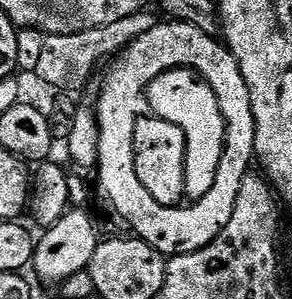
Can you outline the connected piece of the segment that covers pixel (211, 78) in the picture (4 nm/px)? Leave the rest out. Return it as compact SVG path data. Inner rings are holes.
M174 19L164 20L162 23L156 23L149 31L145 31L137 39L133 39L131 44L127 46L121 53L114 58L113 63L115 66L107 73L107 78L103 81L103 90L99 93L99 105L97 104L97 116L99 119L99 154L97 160L97 174L99 173L99 193L107 200L107 205L128 225L130 232L134 236L138 237L140 241L149 243L149 247L153 247L157 252L162 253L164 257L170 259L172 257L180 257L181 255L189 255L193 251L201 251L209 243L213 243L213 239L217 239L219 232L225 227L225 223L229 223L229 219L233 215L233 207L237 207L237 191L241 191L241 179L245 179L245 175L252 168L253 162L256 160L255 155L255 120L253 119L253 103L251 102L251 96L249 95L249 87L245 83L245 79L241 75L241 67L237 63L237 59L231 54L231 50L227 48L226 44L222 40L210 37L205 31L199 30L195 26L191 26L185 21L177 21ZM171 69L190 69L199 74L202 77L203 82L211 88L215 93L217 103L221 107L221 115L225 119L225 127L227 128L227 141L223 144L223 154L221 155L221 163L219 164L219 177L215 180L215 186L209 191L209 195L205 195L200 201L191 201L184 204L182 207L171 208L169 206L162 206L161 203L157 203L156 199L153 199L152 195L149 195L149 191L142 186L141 181L137 177L134 165L134 127L135 122L141 116L141 102L144 100L147 86L151 84L153 79L157 79L162 73L167 73Z

